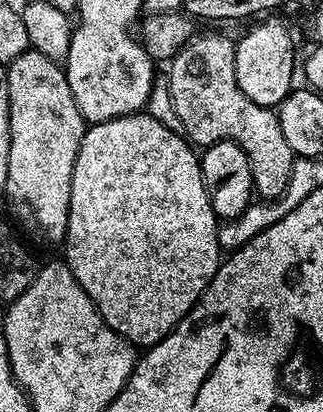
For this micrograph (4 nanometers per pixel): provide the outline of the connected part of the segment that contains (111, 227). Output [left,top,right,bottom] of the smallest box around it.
[65,113,221,348]

